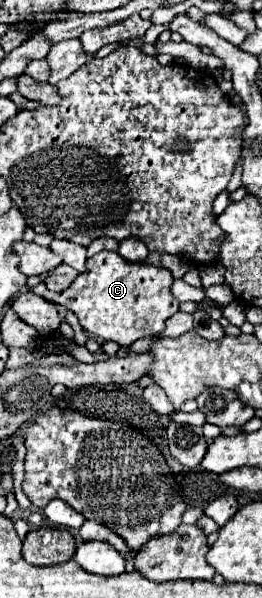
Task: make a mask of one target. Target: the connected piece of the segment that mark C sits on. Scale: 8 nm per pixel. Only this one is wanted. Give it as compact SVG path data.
M101 251L87 259L87 271L81 273L67 291L52 292L44 282L31 290L73 311L87 333L129 347L137 339L159 335L165 329L165 321L179 311L179 301L171 295L171 283L173 277L167 269L151 267L147 263L127 263L119 253Z

